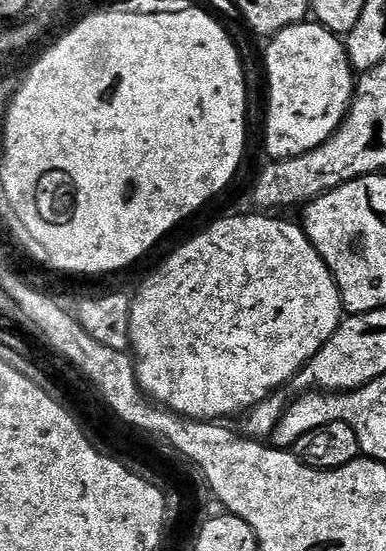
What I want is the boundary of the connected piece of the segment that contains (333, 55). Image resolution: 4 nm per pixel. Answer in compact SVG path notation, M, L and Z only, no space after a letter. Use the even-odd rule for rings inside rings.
M306 21L296 23L287 29L283 29L277 35L268 40L269 48L265 51L265 75L269 78L269 116L265 119L265 151L269 154L270 160L293 159L297 155L302 155L308 151L315 150L319 145L323 145L332 137L345 120L345 114L349 112L349 105L353 101L353 92L355 90L355 72L353 66L349 64L349 53L346 44L332 31L322 27L316 21Z

